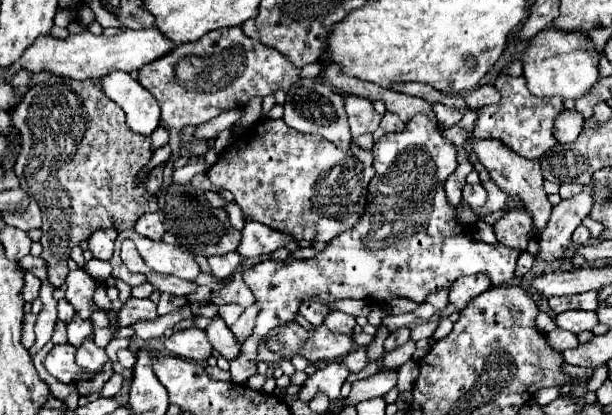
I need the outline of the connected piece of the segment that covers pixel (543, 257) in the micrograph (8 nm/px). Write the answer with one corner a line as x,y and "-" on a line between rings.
584,186
584,190
578,196
562,200
558,206
554,206
548,226
538,236
538,252
534,260
544,264
562,260
566,248
570,246
572,232
578,228
582,218
590,214
590,208
592,192
588,186

